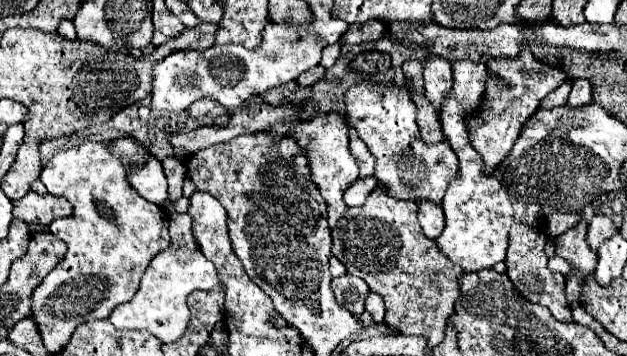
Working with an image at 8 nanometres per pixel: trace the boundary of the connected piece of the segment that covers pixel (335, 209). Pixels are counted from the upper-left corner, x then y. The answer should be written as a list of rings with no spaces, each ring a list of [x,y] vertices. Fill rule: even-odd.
[[[330,112],[326,116],[318,116],[310,122],[298,124],[294,130],[288,134],[296,136],[300,140],[300,148],[304,150],[310,168],[312,168],[312,178],[320,186],[322,196],[328,204],[328,224],[330,228],[336,226],[340,216],[346,212],[346,202],[344,202],[344,192],[348,186],[352,186],[358,180],[358,162],[350,152],[350,138],[348,138],[348,124],[338,112]]]

